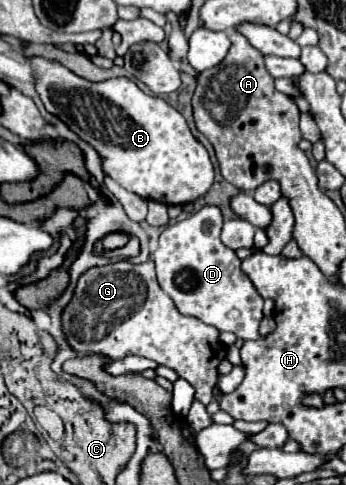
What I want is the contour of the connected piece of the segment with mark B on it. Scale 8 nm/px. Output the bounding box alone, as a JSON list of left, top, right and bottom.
[29,57,213,205]

